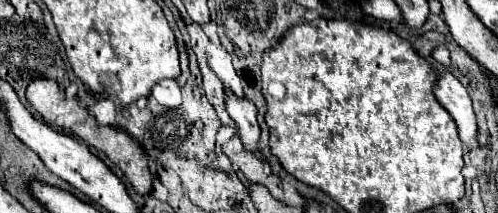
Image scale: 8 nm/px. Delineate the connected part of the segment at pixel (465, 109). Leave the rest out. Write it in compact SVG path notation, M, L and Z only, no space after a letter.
M445 71L435 85L435 97L455 119L463 145L467 149L477 149L479 141L477 141L475 113L471 107L471 97L469 97L467 89L461 85L461 81Z

